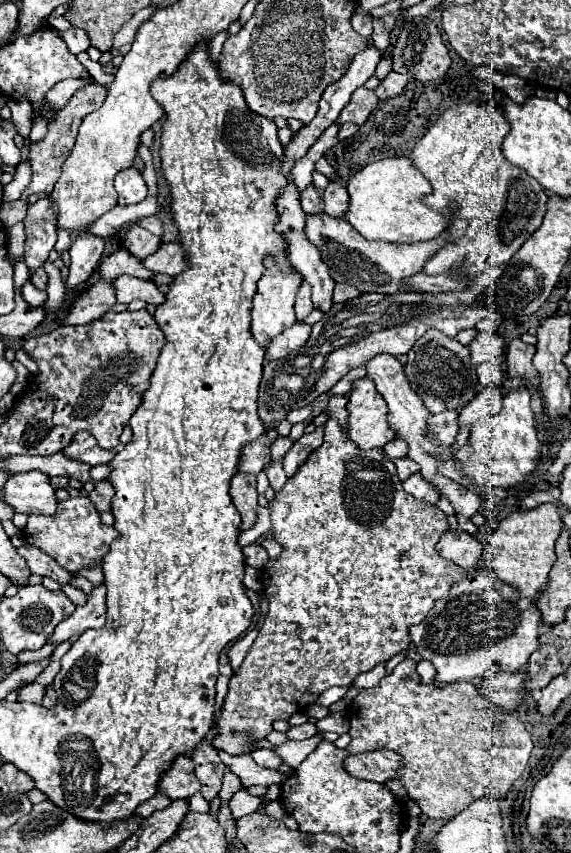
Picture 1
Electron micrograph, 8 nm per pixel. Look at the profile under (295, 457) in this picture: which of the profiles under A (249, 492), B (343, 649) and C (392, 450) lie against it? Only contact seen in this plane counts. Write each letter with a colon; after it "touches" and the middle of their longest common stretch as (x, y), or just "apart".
A: apart
B: touches (310, 454)
C: apart

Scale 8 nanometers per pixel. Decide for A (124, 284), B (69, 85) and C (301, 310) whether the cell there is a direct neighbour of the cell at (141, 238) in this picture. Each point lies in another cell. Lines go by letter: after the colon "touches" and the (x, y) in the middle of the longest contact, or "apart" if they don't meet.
A: apart
B: apart
C: apart

